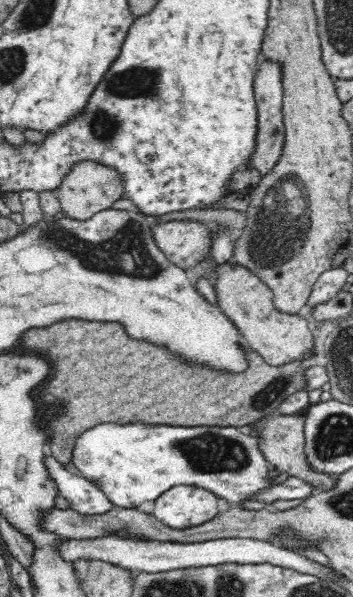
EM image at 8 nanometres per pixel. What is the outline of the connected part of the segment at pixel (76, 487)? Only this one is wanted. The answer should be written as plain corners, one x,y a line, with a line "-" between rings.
48,450
42,461
60,494
69,500
69,508
81,514
95,515
107,513
115,506
92,481
70,473

